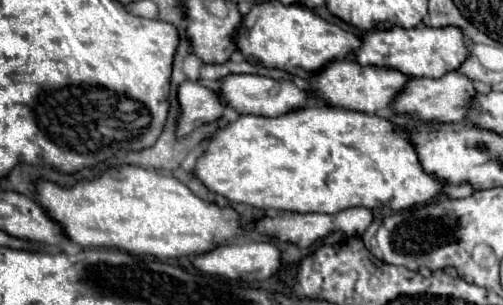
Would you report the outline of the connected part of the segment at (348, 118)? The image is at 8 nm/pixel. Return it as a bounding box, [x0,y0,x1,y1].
[194,105,446,213]

